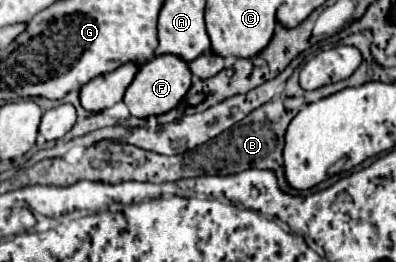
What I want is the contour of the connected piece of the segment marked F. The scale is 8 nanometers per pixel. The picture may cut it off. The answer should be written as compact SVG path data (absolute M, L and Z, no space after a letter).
M163 54L163 56L155 56L153 60L145 62L139 68L133 82L125 90L123 102L129 108L131 116L151 118L151 116L159 116L173 110L183 100L189 88L191 88L191 72L189 72L187 62L183 62L181 58L173 54Z

